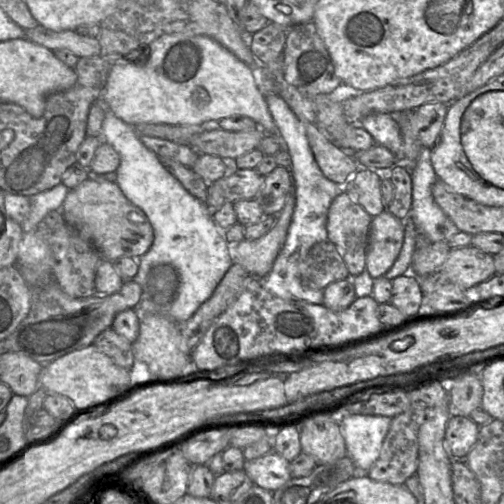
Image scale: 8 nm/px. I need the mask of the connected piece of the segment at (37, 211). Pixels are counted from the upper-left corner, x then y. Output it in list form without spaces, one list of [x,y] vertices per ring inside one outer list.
[[[60,183],[30,197],[3,193],[3,213],[18,222],[24,233],[37,229],[50,211],[60,210],[69,188]]]

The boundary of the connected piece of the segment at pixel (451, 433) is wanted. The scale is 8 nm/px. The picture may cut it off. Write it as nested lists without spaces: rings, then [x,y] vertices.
[[[453,412],[445,430],[445,444],[453,459],[465,459],[477,441],[479,428],[469,417]]]

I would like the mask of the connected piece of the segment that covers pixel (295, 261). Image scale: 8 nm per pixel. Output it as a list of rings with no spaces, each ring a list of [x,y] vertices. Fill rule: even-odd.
[[[267,95],[268,110],[280,130],[290,154],[291,175],[295,188],[296,205],[285,243],[280,250],[272,270],[262,279],[263,287],[281,298],[297,298],[311,304],[323,304],[323,290],[305,287],[300,280],[299,265],[311,247],[328,240],[326,223],[329,207],[344,187],[327,179],[320,170],[310,148],[303,123],[297,118],[288,104],[278,95]]]

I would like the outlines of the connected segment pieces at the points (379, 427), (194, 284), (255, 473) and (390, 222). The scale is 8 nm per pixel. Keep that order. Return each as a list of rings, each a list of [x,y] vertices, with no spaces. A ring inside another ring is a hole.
[[[350,415],[338,419],[347,456],[358,473],[367,473],[379,457],[392,418],[379,415]]]
[[[110,110],[105,111],[102,122],[102,141],[116,150],[120,165],[116,172],[91,176],[116,182],[124,196],[145,213],[154,231],[153,244],[148,252],[139,258],[139,269],[133,279],[142,289],[136,309],[141,315],[165,316],[179,325],[184,324],[211,297],[233,264],[232,247],[224,237],[226,230],[219,229],[207,205],[191,195],[162,165],[159,157],[142,144],[134,126],[117,118]]]
[[[275,451],[251,461],[245,460],[244,470],[255,485],[270,492],[292,478],[290,462]]]
[[[386,209],[372,218],[366,270],[373,279],[382,277],[393,266],[404,241],[405,223]]]

